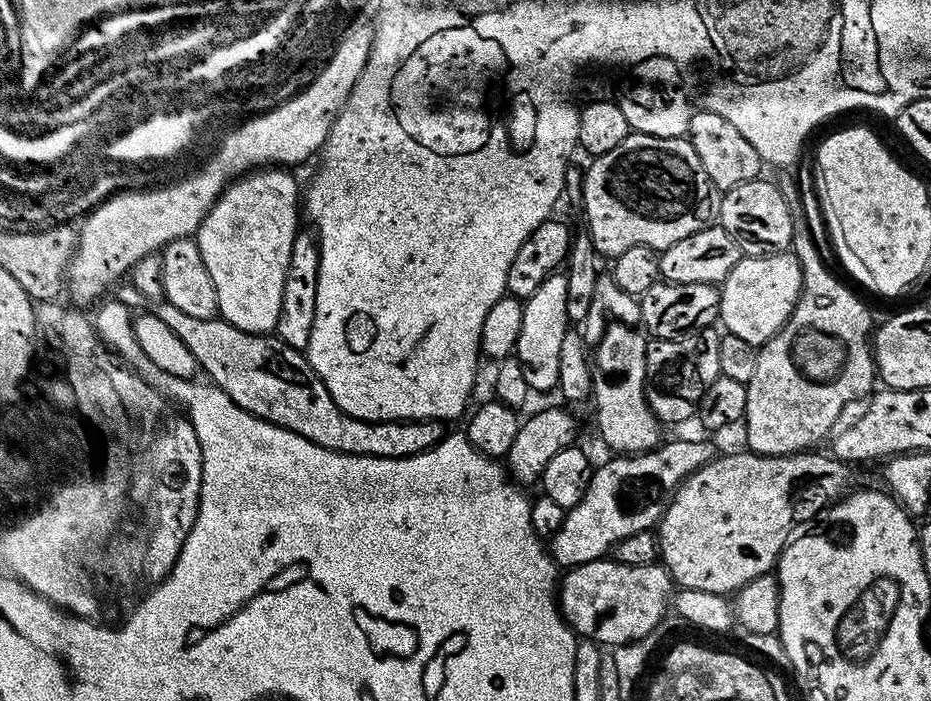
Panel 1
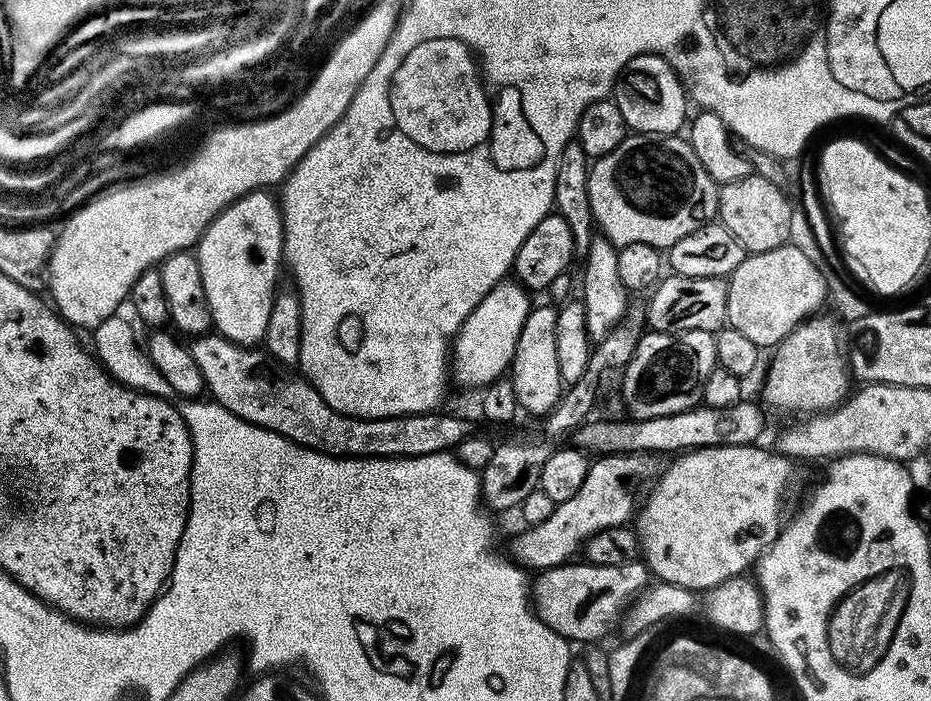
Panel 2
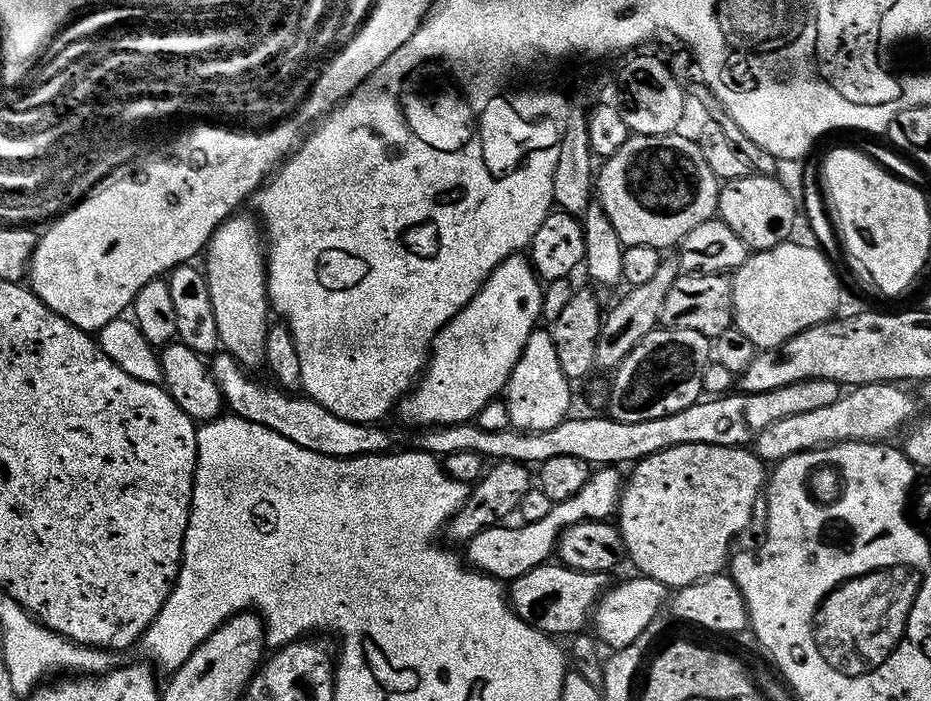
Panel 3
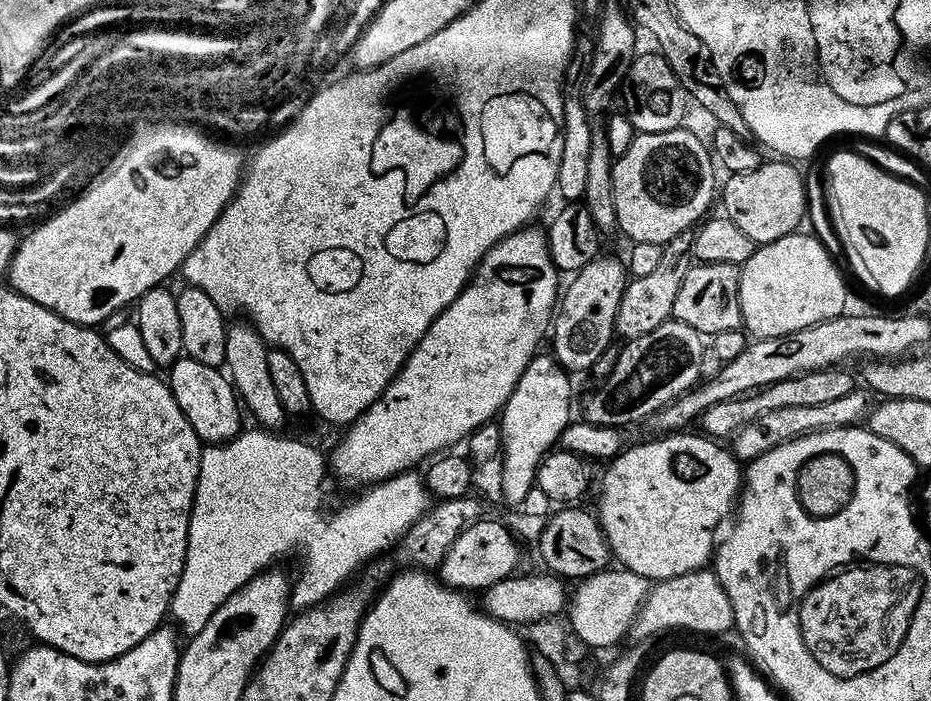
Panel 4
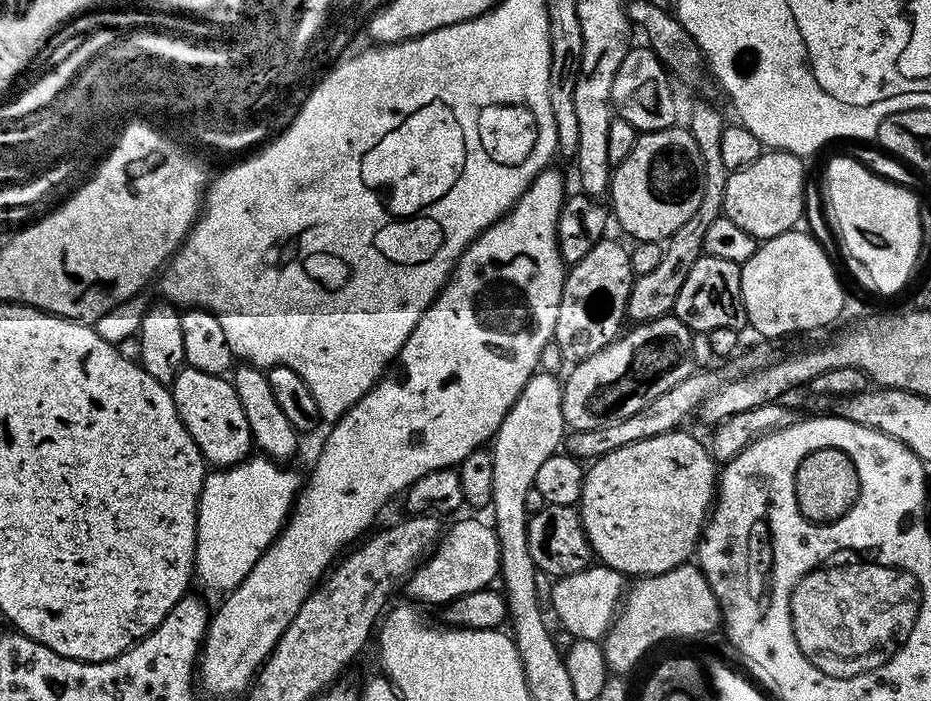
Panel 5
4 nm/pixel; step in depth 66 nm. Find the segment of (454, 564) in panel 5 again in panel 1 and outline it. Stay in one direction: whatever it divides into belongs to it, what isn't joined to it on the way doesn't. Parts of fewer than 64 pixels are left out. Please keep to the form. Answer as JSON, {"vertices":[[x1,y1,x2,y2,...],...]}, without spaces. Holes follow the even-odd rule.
{"vertices":[[672,440,667,444,667,442,661,443,659,446,652,449,651,452,638,452,635,454,620,454,615,458,616,460,608,460,604,465,597,467,593,471,592,476,588,479,588,485,586,486,586,494,582,494,582,498,578,498,578,504,573,508,567,509,564,514,564,521,562,526,550,537,550,555,553,560,556,561,557,565,561,569,567,570,570,568,577,568,580,564,585,564,586,562,594,562,602,557,605,557,611,549,622,540,622,538,630,538,630,534,638,534,639,532,646,532,655,529,660,523,660,517,663,516,666,507,666,502,672,499,673,492,676,491,682,481,691,474,691,472,697,472,701,466,707,464,709,460,713,459,714,451,704,440]]}

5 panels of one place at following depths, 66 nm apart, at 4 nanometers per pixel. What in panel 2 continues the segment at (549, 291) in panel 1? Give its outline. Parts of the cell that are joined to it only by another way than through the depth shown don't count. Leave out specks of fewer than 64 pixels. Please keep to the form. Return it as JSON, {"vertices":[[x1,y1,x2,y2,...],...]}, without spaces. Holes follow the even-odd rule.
{"vertices":[[544,304,533,307,526,318,526,326,522,326,522,334,518,334,518,346,514,350,510,379,516,395,517,405,538,418,544,418,556,407,562,395,562,381,558,370,558,349,554,347,554,326,557,309]]}

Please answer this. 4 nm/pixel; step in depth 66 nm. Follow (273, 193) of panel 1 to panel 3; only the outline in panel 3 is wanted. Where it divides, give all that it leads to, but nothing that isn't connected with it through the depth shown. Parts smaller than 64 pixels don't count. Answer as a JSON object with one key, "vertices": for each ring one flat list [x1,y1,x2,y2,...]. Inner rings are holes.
{"vertices":[[234,214,228,217,212,232,204,252,204,259,206,258,204,273,214,310,221,349,227,355,235,358,242,368,253,370,252,368,256,367,259,369,264,363,266,334,270,327,268,320,270,305,267,298,267,269,259,227,254,220,252,222,240,215]]}

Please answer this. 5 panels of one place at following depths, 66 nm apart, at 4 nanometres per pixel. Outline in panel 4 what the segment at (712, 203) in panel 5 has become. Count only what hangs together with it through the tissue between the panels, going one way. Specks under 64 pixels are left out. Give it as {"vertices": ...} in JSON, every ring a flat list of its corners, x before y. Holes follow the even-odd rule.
{"vertices":[[691,231,670,238,663,244,662,259,657,263,654,271,645,274,642,278,633,276,625,283,622,302,618,302,614,329,615,335,619,339,621,336,621,341,627,342,642,334,650,334,650,330,658,330,658,326,662,326,667,320,672,319,674,298,678,298,678,289,682,286,682,281,686,279,686,274,694,263,692,238]]}

